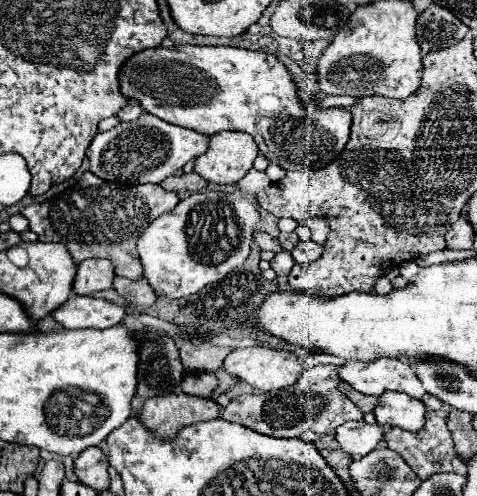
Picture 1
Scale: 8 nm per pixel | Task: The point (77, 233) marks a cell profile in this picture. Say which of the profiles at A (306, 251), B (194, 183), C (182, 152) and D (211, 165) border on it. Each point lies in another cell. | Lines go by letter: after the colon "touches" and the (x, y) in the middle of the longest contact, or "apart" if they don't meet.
A: apart
B: touches (168, 189)
C: touches (121, 182)
D: apart

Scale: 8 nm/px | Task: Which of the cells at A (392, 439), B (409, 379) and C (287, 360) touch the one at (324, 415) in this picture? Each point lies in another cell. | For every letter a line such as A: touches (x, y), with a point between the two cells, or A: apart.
A: apart
B: touches (338, 375)
C: touches (286, 387)

